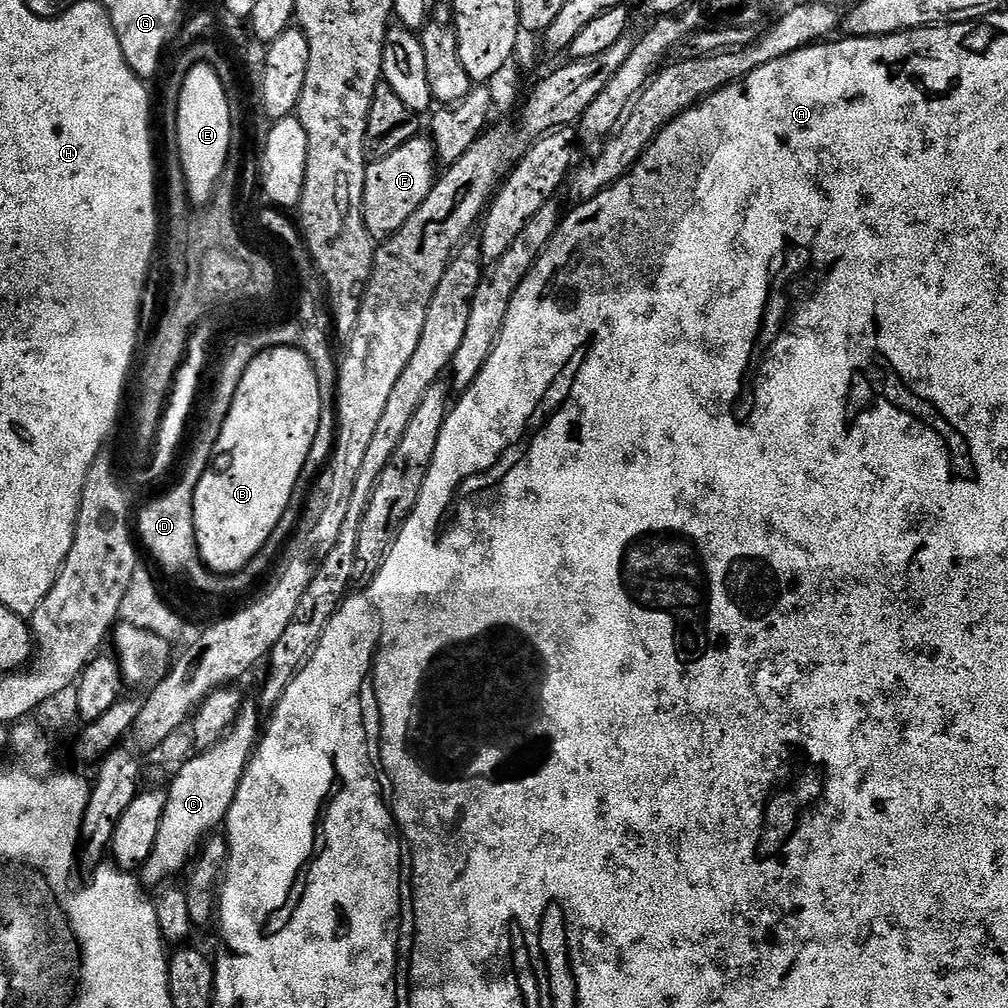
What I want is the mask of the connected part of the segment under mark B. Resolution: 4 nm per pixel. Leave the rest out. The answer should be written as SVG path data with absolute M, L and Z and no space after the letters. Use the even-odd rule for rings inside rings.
M299 347L266 348L246 366L246 374L242 374L242 382L238 382L238 390L232 396L230 414L222 422L216 452L194 490L192 517L203 567L217 574L233 574L266 546L290 506L294 484L318 434L321 410L320 387L312 359Z

